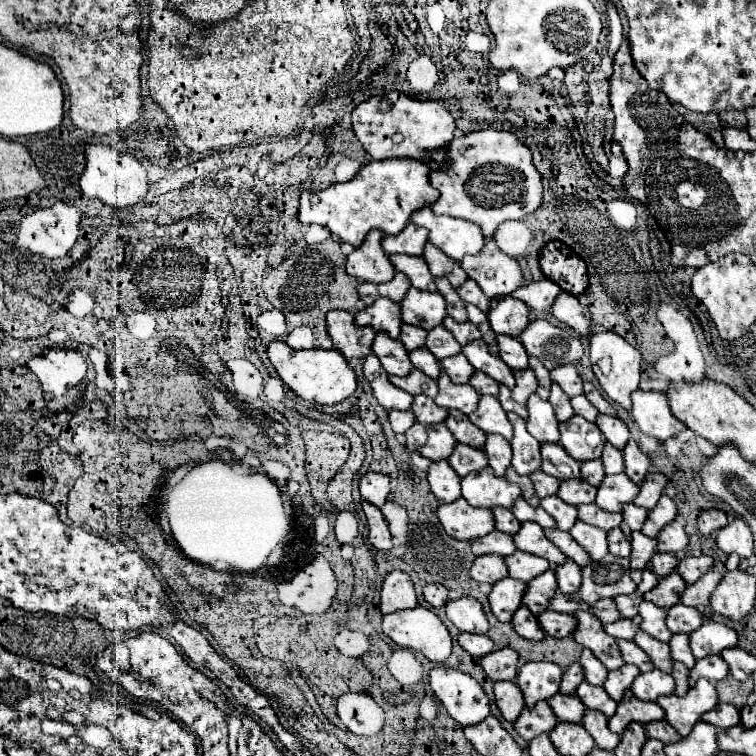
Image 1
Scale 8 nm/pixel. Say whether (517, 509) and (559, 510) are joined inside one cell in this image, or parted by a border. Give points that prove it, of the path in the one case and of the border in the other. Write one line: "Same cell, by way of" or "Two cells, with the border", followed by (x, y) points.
Two cells, with the border (540, 506), (545, 511), (547, 511), (547, 513), (549, 513), (549, 515), (551, 515), (553, 519), (555, 519), (556, 526)

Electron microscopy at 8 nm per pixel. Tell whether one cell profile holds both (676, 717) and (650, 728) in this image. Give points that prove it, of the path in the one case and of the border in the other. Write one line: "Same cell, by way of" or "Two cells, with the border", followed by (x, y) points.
Two cells, with the border (664, 719), (682, 738)

